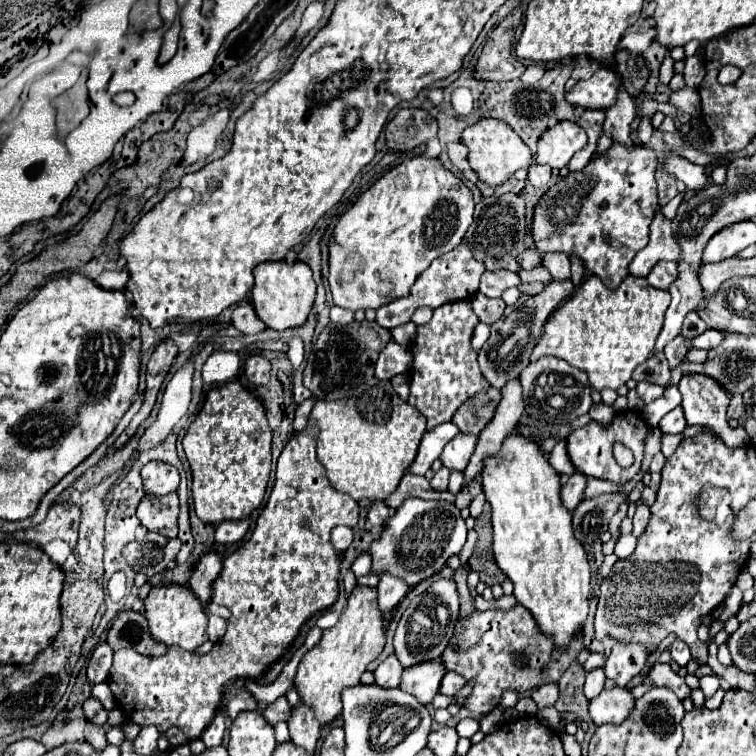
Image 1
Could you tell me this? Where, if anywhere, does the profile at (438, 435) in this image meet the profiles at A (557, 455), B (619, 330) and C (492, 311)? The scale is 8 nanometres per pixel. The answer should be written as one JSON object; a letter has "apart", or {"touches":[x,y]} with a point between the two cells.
{"A":"apart","B":"apart","C":"apart"}

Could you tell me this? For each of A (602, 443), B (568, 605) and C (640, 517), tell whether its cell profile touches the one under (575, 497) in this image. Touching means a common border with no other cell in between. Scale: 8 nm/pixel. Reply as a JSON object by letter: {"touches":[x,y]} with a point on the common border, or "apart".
{"A":{"touches":[582,474]},"B":{"touches":[562,500]},"C":"apart"}

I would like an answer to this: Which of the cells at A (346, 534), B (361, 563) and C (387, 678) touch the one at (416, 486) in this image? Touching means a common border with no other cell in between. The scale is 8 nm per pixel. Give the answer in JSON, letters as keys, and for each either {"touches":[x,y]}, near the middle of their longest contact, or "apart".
{"A":"apart","B":"apart","C":"apart"}

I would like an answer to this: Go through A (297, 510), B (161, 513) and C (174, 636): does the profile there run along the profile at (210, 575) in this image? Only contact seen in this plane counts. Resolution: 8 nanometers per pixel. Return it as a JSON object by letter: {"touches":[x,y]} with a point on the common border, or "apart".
{"A":{"touches":[216,578]},"B":"apart","C":{"touches":[196,595]}}

